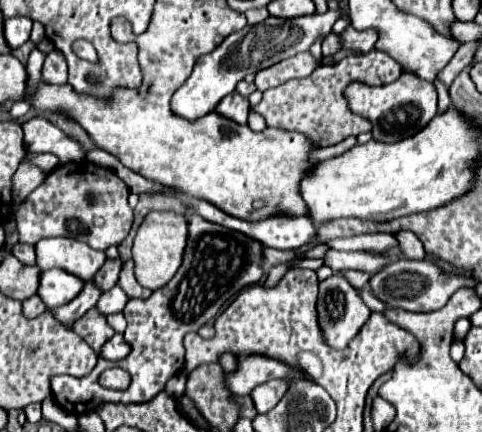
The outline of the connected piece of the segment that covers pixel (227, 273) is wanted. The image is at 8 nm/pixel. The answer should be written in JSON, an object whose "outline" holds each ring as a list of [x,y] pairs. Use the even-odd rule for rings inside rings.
{"outline":[[[186,215],[186,221],[188,221],[188,245],[176,275],[170,279],[170,283],[166,283],[166,287],[156,289],[146,301],[128,301],[122,311],[124,317],[128,319],[126,341],[132,349],[130,355],[116,363],[98,361],[92,373],[82,379],[74,379],[72,375],[52,377],[52,395],[66,413],[80,415],[100,407],[106,401],[116,401],[116,403],[150,401],[156,393],[164,389],[166,381],[182,369],[184,335],[190,331],[198,331],[202,325],[210,323],[218,315],[222,305],[228,299],[232,299],[238,291],[262,281],[264,277],[262,243],[238,231],[230,231],[222,225],[214,225],[198,215]],[[112,367],[120,367],[130,373],[132,381],[128,389],[114,391],[98,383],[100,373]]]}

